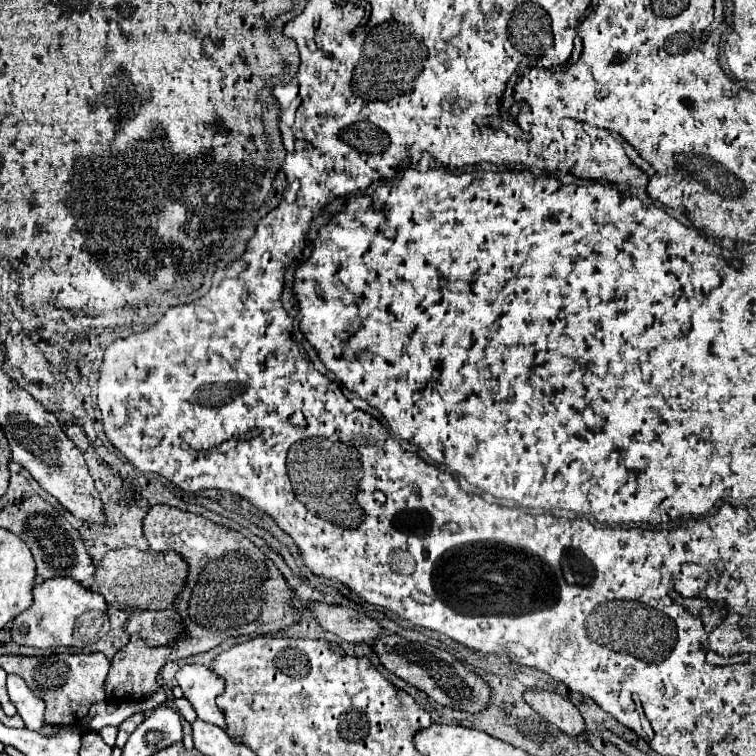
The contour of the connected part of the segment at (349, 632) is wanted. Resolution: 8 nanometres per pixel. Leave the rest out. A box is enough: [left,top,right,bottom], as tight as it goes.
[309,603,383,643]

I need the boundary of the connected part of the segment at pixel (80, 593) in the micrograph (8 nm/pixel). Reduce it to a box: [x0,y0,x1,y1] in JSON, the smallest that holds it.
[11,577,107,647]

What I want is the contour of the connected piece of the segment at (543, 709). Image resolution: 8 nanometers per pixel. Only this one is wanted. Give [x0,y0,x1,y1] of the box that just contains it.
[523,689,585,735]

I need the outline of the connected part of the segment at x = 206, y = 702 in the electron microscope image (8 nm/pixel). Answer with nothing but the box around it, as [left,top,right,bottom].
[175,665,225,729]

